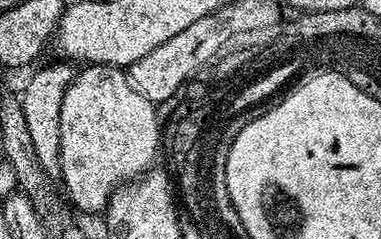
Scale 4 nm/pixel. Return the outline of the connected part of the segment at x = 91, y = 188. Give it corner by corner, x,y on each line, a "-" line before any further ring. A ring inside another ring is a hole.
88,64
81,70
84,71
81,74
79,71
66,88
66,96
62,96
62,148
58,178
72,206
74,204
88,214
99,215
119,186
139,178
155,163
152,161
156,158
156,150
158,154
162,146
162,122
157,115
157,107
133,88
121,67

